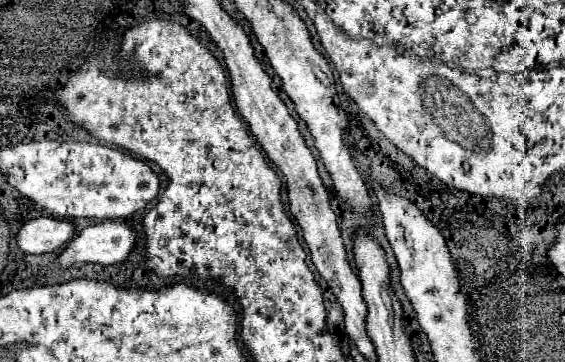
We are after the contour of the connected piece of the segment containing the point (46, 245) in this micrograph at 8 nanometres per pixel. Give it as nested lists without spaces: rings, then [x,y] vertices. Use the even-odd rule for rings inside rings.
[[[40,216],[28,220],[18,230],[18,246],[28,254],[48,254],[58,252],[76,236],[74,224],[70,220]]]

